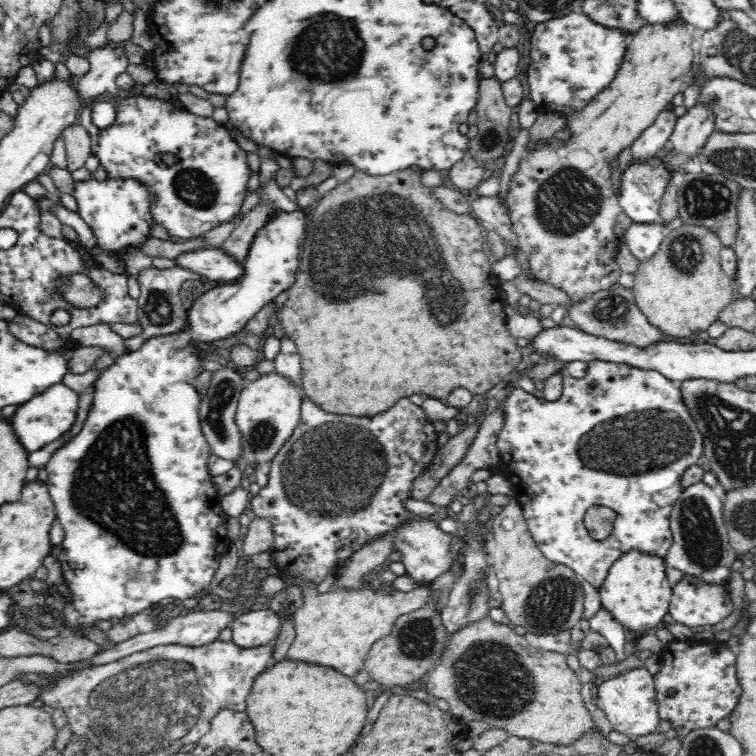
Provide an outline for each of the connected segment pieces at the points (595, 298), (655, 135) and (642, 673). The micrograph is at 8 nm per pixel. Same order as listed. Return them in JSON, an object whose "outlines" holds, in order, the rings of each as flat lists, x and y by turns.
{"outlines":[[[619,285,600,290,590,298,570,306,567,310,566,322,588,334,640,347,664,340,664,333,660,333,656,326,650,324,636,305,631,289]],[[664,109,655,121,631,144,634,161,649,161,656,158,667,146,670,134,679,117,674,111]],[[644,667,622,672,601,683,598,687,596,704,602,712,606,713,608,720,614,725,614,730,631,738,655,732,661,719,658,712,654,677]]]}

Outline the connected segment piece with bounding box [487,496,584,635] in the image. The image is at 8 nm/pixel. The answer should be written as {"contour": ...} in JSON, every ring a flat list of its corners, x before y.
{"contour":[[516,497,503,510,494,515,492,520,492,540,494,544,488,546,487,561,491,564,492,576,496,579,498,597,501,597,501,608,505,613,505,622,512,626,524,626,529,634,556,635,560,632,570,631,584,614,584,590,581,578,566,565,548,560,538,545,534,542,530,529,526,524,522,507]]}

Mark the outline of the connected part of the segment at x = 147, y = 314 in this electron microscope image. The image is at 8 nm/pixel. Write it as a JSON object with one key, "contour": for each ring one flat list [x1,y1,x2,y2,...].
{"contour":[[151,266,138,274,137,282,141,293,137,299,137,313,143,333,124,339,124,344,129,351,139,350,143,342,150,337,176,334,176,332,182,332,188,326,186,309,182,307,182,301,184,300,180,297,180,287,185,280,196,278,200,278,200,276,197,276,191,270,178,266,165,269]]}

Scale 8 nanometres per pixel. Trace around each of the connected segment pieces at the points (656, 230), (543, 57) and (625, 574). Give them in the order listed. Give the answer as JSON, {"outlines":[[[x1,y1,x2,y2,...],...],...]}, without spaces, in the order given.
{"outlines":[[[633,222,625,232,626,246,630,253,641,263,650,258,661,245,665,237,665,230,660,222,636,223]],[[571,13,538,23,531,36,527,70,528,98,534,102,536,112,570,115,584,110,616,78,629,38,628,31,609,29,584,14]],[[630,550,622,554,608,570,606,580,598,588,601,606,612,614,616,622,626,626,639,637,664,624,664,616,673,593,673,588,666,577,666,561,659,556,652,556,639,550]]]}

